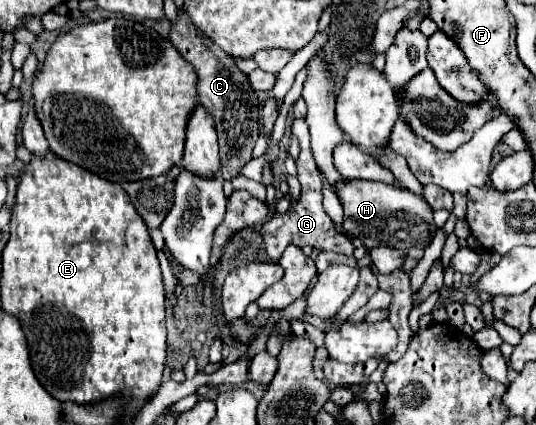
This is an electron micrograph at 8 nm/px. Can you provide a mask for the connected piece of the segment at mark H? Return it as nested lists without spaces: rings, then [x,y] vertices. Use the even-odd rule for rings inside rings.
[[[352,179],[336,185],[340,203],[344,207],[344,229],[356,233],[356,237],[366,245],[366,249],[374,247],[396,247],[408,251],[410,247],[428,247],[434,239],[434,219],[432,207],[422,195],[414,195],[406,189],[384,185],[376,181],[360,181]]]

